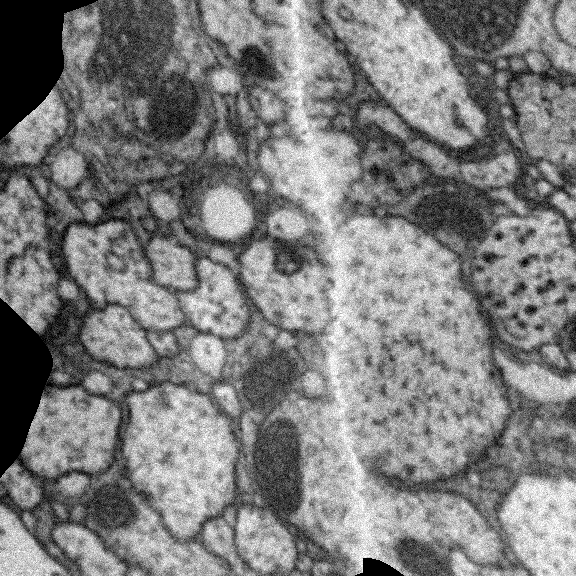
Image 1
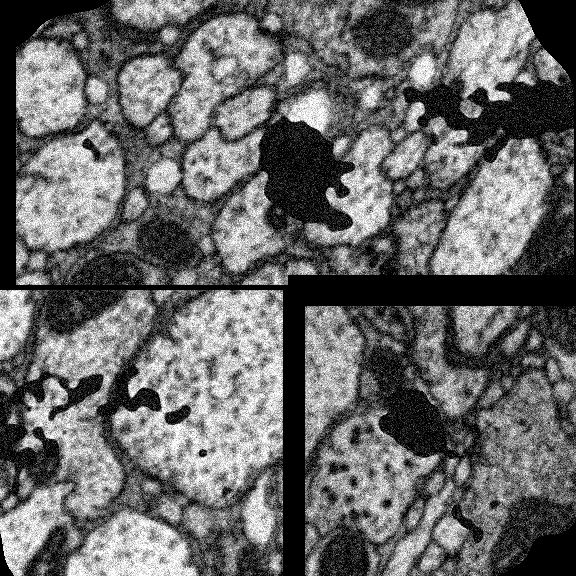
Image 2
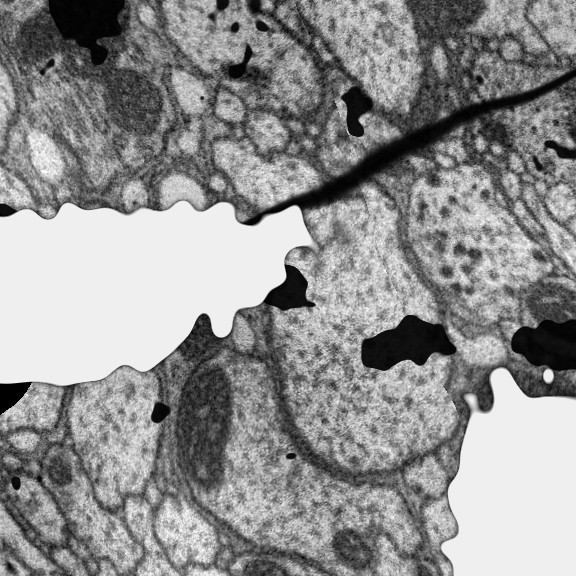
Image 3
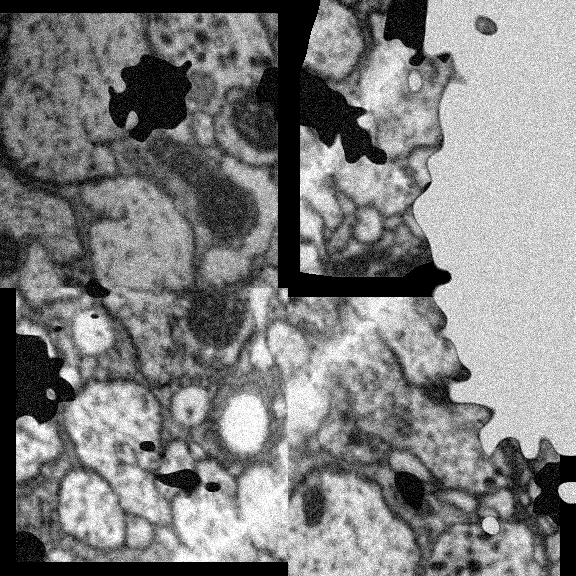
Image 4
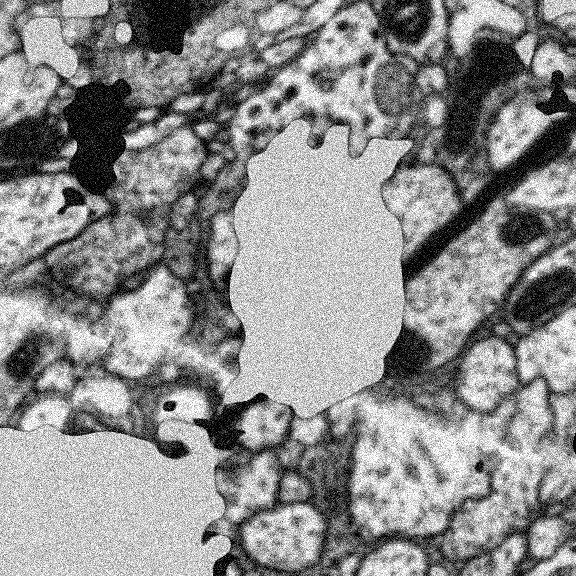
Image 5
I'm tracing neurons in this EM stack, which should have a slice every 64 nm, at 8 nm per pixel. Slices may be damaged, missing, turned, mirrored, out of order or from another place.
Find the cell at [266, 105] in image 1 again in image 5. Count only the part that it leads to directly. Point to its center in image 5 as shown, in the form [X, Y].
[61, 376]

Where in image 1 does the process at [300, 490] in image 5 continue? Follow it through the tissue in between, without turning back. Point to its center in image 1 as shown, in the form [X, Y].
[164, 343]

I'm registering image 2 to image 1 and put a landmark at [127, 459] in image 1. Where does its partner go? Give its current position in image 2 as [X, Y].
[42, 151]

